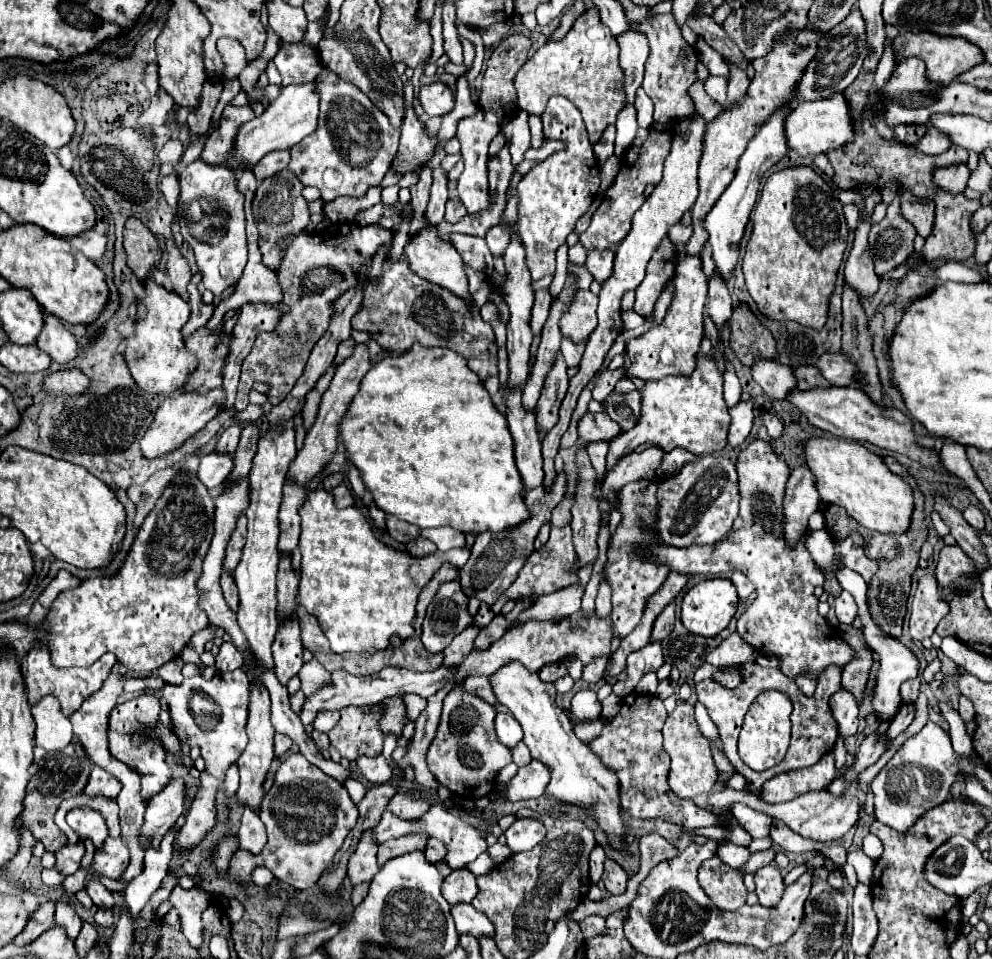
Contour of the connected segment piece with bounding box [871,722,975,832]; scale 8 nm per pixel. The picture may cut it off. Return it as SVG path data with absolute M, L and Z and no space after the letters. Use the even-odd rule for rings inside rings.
M929 722L917 736L909 738L899 748L899 752L873 780L875 818L897 832L905 832L921 814L949 798L949 788L953 782L967 776L975 776L973 756L959 756L951 746L949 734L941 726Z

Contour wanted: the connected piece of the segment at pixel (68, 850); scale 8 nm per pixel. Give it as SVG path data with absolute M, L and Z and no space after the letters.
M79 842L75 846L67 844L67 846L63 846L63 850L55 852L55 856L57 856L57 866L55 868L61 870L65 876L75 874L79 864L81 864L83 854L85 854L85 844L83 842Z

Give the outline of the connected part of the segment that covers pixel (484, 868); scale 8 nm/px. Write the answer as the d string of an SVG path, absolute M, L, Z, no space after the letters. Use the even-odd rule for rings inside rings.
M485 852L485 854L481 854L481 858L477 858L475 862L467 864L465 868L467 868L471 874L475 874L475 876L481 876L481 874L487 874L487 872L493 868L493 862L491 862L489 854Z

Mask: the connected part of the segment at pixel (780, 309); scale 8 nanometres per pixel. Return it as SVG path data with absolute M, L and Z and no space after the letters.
M805 166L775 172L765 182L765 188L761 190L759 202L753 212L755 226L743 258L743 274L749 294L755 300L759 314L763 314L765 318L777 322L793 320L813 330L821 330L825 326L829 298L835 288L837 270L843 262L849 236L843 206L833 190L835 190L833 184L823 182L823 178L817 172Z

